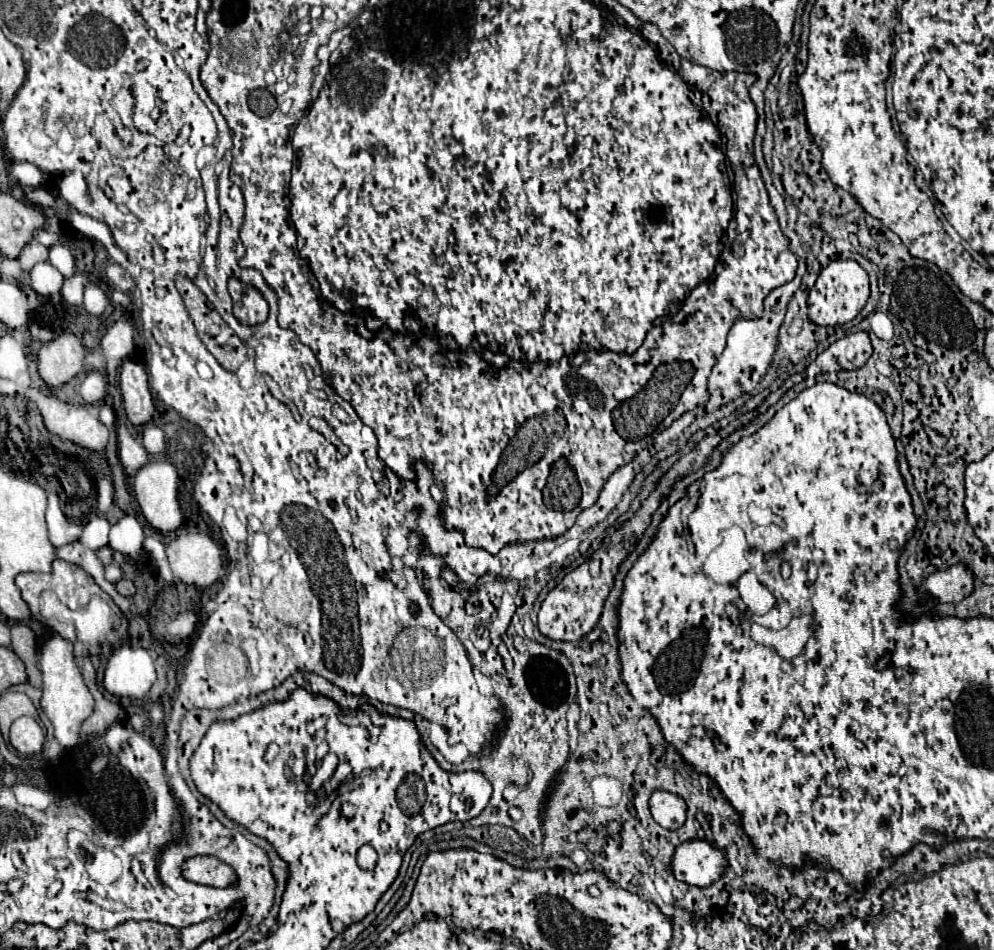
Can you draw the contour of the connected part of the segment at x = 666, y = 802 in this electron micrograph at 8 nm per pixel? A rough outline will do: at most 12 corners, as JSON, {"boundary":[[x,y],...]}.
{"boundary":[[653,791],[649,807],[661,827],[677,830],[687,817],[683,797]]}

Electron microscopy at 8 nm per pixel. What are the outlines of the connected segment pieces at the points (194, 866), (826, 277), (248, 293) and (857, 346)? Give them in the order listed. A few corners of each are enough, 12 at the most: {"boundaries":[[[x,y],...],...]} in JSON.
{"boundaries":[[[213,855],[185,859],[187,881],[233,887],[235,871]],[[831,261],[809,291],[809,321],[853,321],[870,296],[857,261]],[[227,279],[233,315],[243,325],[267,319],[267,301],[253,285]],[[859,331],[835,341],[817,357],[823,371],[853,371],[873,347]]]}

